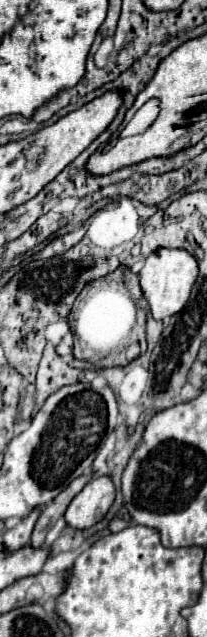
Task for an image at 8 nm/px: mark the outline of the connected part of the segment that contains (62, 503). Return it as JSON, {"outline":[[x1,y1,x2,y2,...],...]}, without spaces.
{"outline":[[91,476,75,478,73,482,69,482,69,484,65,486,65,490,63,490,51,504,47,504,47,506,41,510,41,516,39,516,37,524,35,524,35,530,33,530,31,540,29,540,29,546,31,546,31,548,41,548,41,546,43,546,45,536,47,536,47,532,51,530,51,526,65,514,69,502,81,492,81,488,83,488,89,480,91,480]]}

